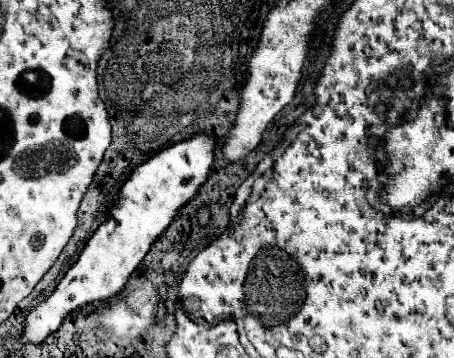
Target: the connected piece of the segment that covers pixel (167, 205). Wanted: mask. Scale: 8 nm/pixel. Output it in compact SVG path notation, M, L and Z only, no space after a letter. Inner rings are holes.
M198 132L188 140L164 148L162 152L134 168L130 178L120 188L108 220L86 242L76 264L66 272L56 290L26 316L26 342L44 342L48 334L60 328L68 312L96 300L112 298L124 288L130 274L144 260L152 244L168 230L182 206L186 206L208 180L216 160L214 148L214 136Z

